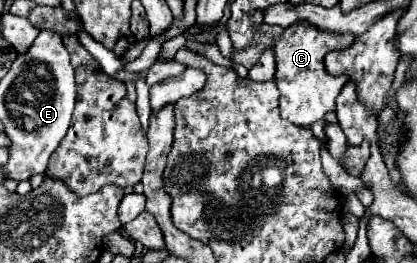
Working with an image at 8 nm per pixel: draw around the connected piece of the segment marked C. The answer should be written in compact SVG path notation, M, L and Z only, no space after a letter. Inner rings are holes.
M296 22L282 32L274 50L276 50L276 82L280 90L280 114L284 120L296 126L310 126L312 122L322 120L326 112L334 110L334 100L350 78L328 74L324 68L324 56L330 50L350 46L354 38L356 38L354 34L322 32L306 22Z

